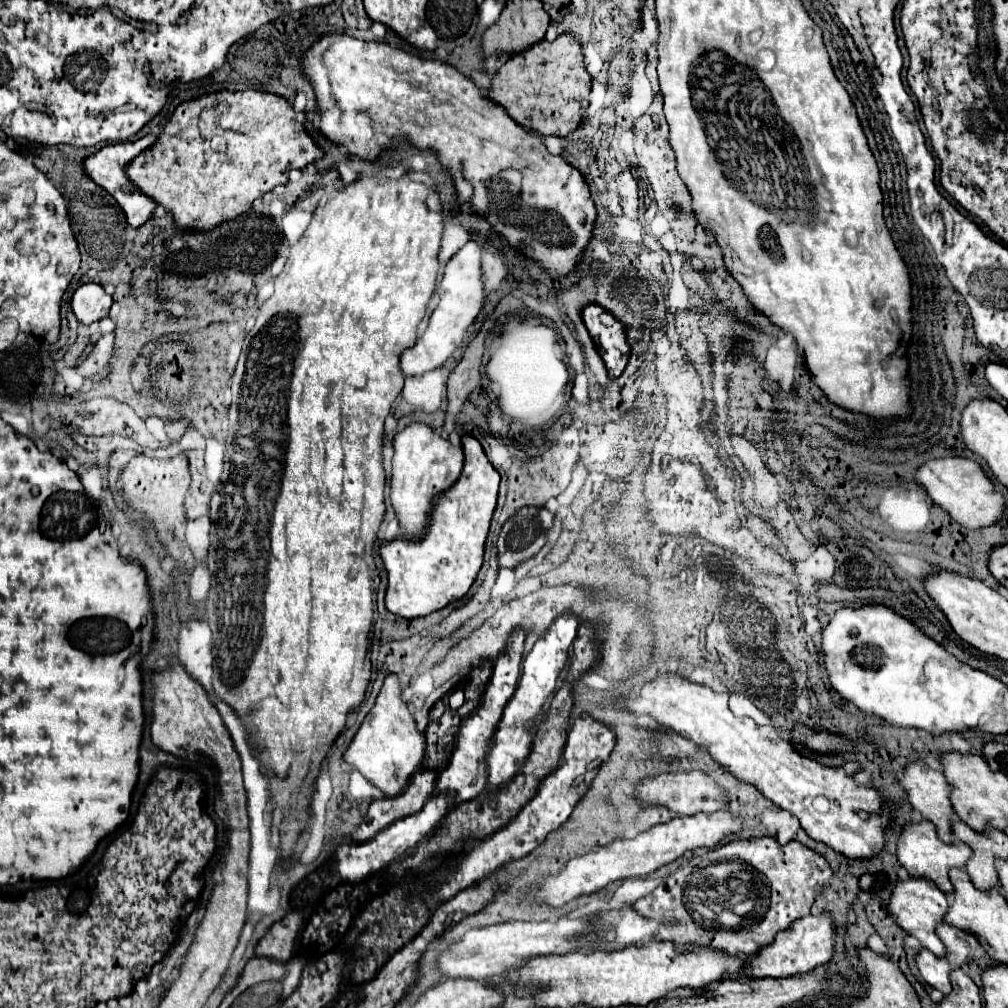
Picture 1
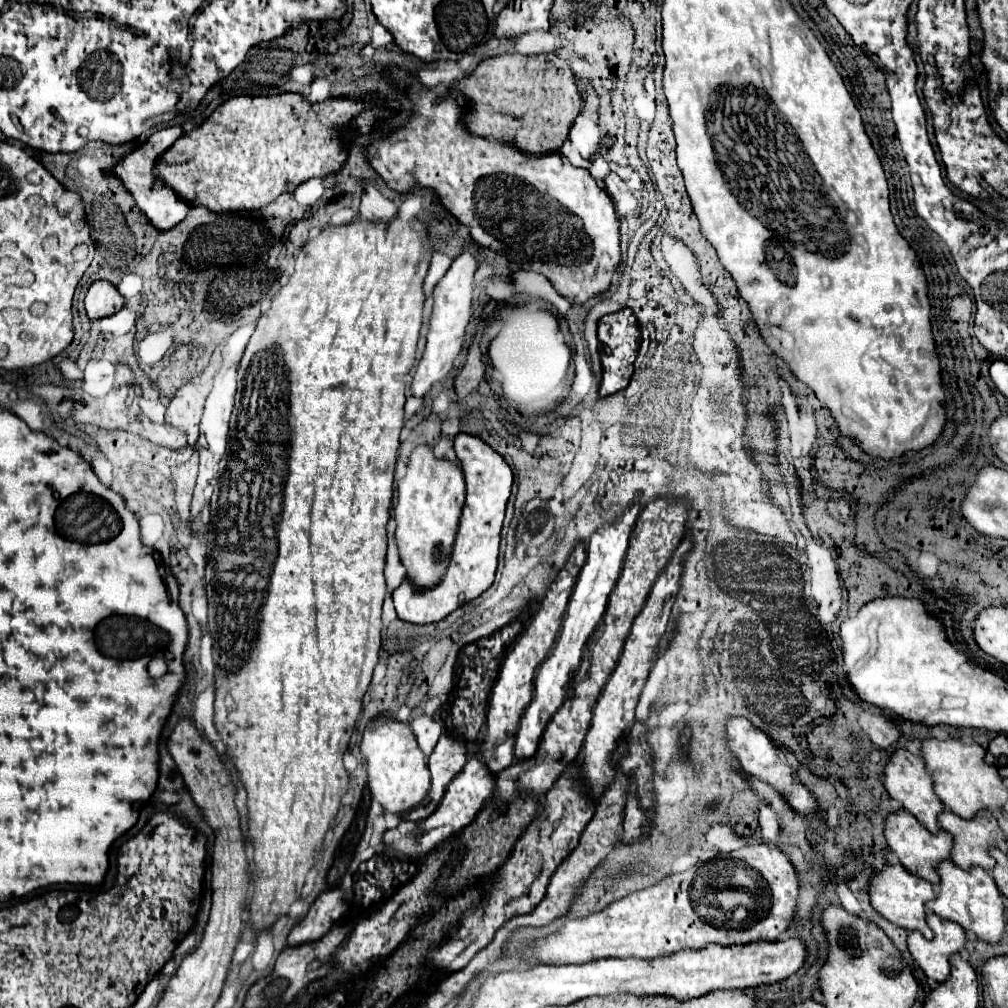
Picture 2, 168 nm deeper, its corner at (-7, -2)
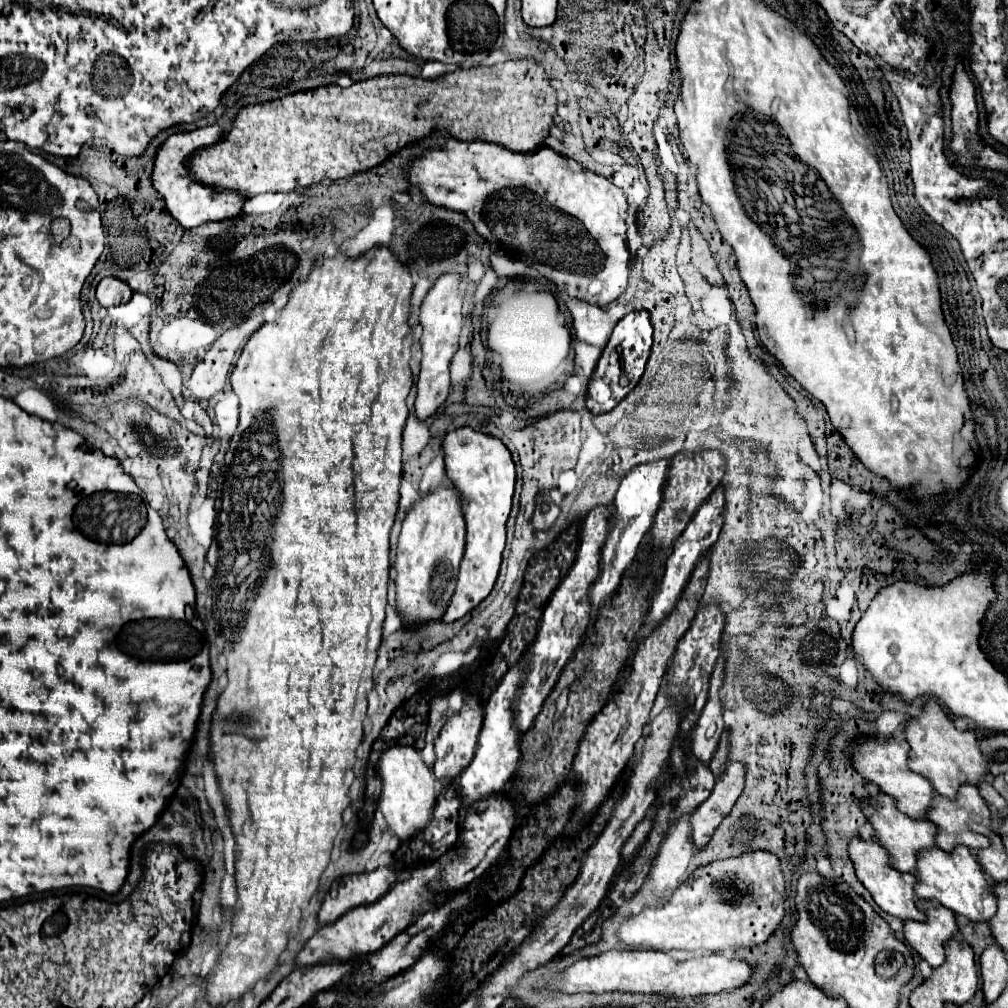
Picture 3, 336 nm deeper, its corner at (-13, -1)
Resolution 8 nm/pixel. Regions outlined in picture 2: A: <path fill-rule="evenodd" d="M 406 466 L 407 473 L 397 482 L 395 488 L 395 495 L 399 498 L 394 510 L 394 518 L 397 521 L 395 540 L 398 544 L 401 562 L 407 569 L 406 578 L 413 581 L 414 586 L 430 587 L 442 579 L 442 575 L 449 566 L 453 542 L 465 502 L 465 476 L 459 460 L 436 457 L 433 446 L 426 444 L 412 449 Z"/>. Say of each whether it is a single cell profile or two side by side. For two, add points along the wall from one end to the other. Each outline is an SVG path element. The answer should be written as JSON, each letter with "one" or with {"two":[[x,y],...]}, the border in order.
{"A":"one"}

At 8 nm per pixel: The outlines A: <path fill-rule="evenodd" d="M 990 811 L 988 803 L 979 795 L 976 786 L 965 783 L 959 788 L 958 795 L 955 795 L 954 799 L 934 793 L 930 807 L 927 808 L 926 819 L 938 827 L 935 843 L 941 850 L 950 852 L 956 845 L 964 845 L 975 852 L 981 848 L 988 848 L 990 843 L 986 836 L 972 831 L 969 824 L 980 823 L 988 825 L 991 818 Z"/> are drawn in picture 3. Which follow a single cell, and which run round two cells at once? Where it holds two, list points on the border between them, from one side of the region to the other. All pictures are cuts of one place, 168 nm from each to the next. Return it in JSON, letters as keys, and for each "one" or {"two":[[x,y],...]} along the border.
{"A":"one"}

